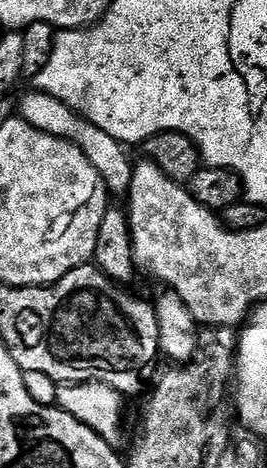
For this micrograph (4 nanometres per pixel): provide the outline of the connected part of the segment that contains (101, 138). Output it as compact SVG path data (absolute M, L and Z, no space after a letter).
M30 93L20 100L19 110L17 110L18 117L41 132L52 134L58 138L65 138L81 148L85 152L89 164L93 164L93 168L97 168L97 172L103 183L107 185L108 191L112 195L126 195L131 189L131 181L135 171L133 161L131 162L130 156L127 155L128 147L113 136L109 136L109 132L97 128L97 124L93 124L89 119L84 118L82 113L72 110L61 100L48 94Z

